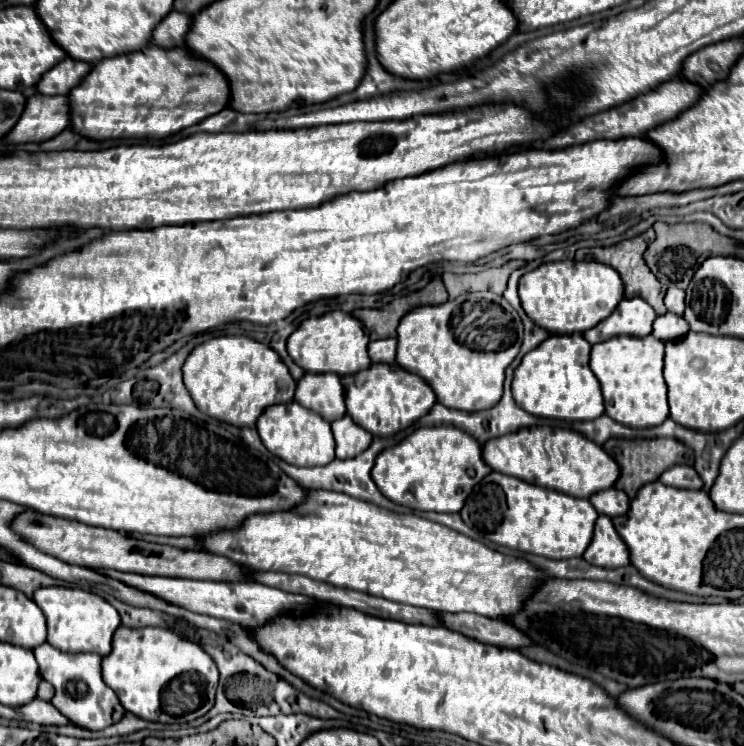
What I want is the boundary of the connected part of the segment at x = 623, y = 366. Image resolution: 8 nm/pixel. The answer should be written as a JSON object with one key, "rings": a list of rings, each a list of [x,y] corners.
{"rings":[[[652,334],[644,338],[616,336],[592,346],[590,368],[598,378],[604,394],[606,414],[630,428],[660,426],[668,418],[666,382],[662,378],[664,342]]]}

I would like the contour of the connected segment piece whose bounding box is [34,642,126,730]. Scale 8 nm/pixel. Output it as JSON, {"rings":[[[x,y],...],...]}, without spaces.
{"rings":[[[44,642],[44,644],[40,644],[40,648],[34,650],[34,656],[40,666],[40,676],[44,680],[48,680],[56,690],[52,704],[60,712],[64,712],[64,716],[68,720],[72,720],[74,724],[88,728],[88,730],[104,730],[106,726],[118,722],[124,716],[126,710],[116,700],[116,694],[100,678],[102,658],[98,654],[90,654],[90,652],[66,654],[66,652],[60,652],[58,648],[50,646],[48,642]]]}

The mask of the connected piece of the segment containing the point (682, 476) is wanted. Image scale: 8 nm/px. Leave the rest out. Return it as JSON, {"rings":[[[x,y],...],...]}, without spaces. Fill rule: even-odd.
{"rings":[[[672,466],[662,476],[660,482],[674,488],[686,488],[686,490],[700,490],[704,488],[702,478],[692,466]]]}

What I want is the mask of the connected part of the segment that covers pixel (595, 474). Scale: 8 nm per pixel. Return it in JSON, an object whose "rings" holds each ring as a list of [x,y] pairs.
{"rings":[[[552,426],[522,428],[520,432],[488,440],[488,444],[482,446],[482,456],[484,462],[500,474],[510,474],[524,482],[560,490],[576,498],[590,498],[598,490],[612,488],[620,476],[618,464],[598,444],[584,438],[580,432]]]}

